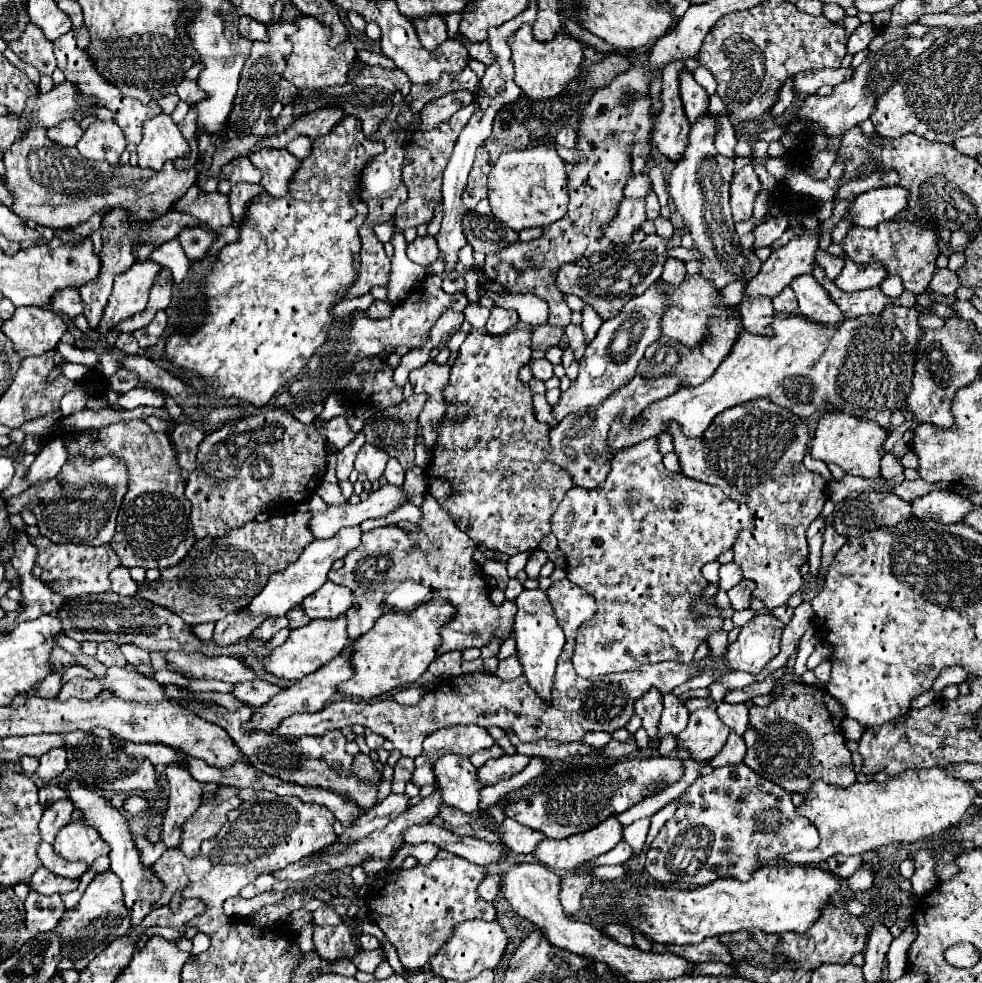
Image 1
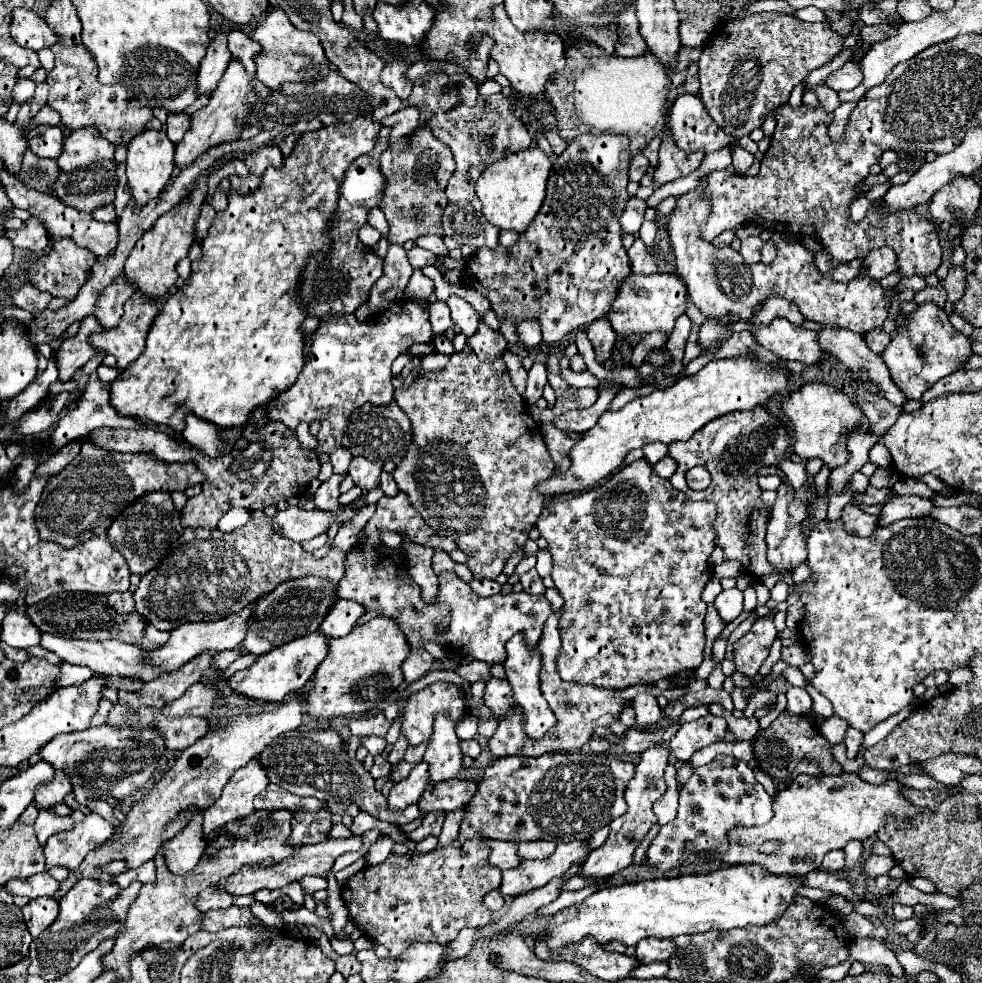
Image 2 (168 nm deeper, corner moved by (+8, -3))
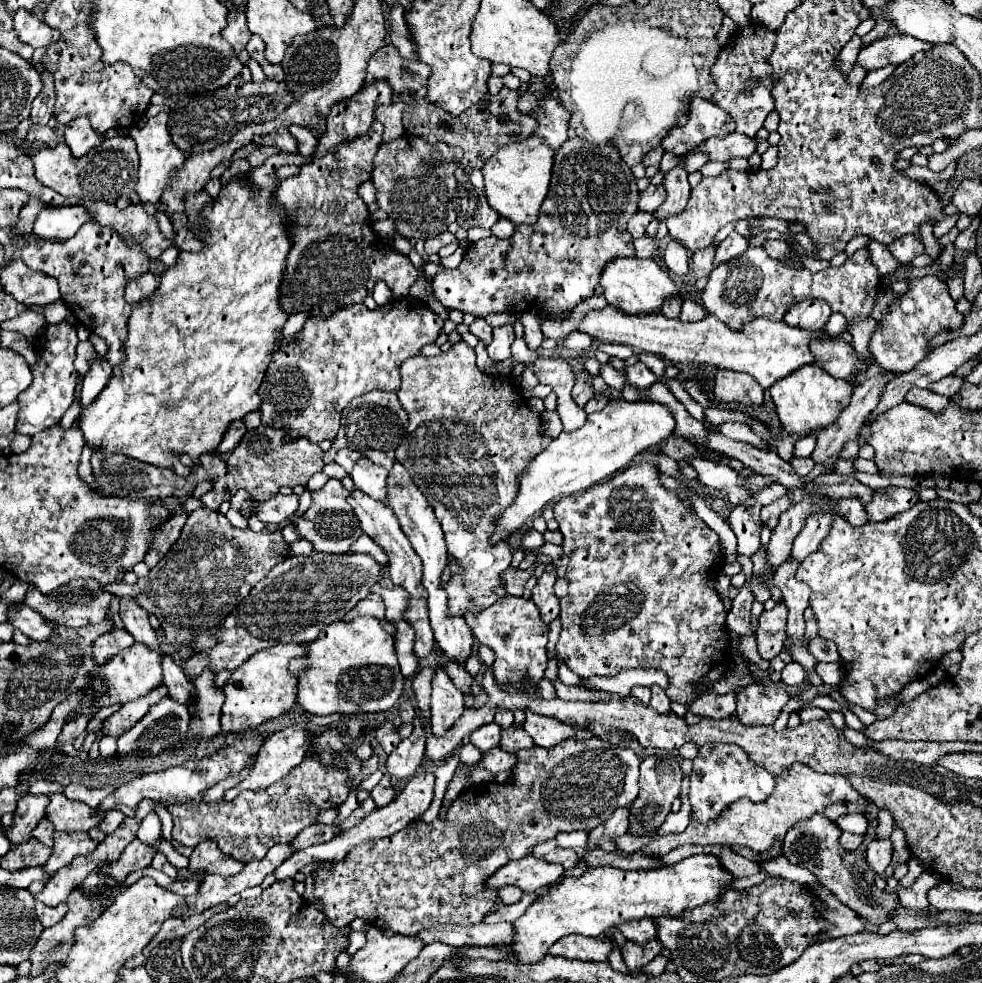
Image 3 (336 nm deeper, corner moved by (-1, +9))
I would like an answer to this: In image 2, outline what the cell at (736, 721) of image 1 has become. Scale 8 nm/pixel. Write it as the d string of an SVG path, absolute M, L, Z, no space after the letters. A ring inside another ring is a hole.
M725 712L723 718L727 720L727 726L737 734L739 740L753 740L759 732L759 720L753 718L735 718L731 712Z

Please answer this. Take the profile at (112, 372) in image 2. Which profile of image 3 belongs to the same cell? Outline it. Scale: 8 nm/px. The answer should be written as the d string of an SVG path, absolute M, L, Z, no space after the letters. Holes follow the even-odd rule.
M86 222L68 240L30 242L22 250L22 260L28 264L28 268L58 278L62 300L68 304L80 324L106 340L110 350L104 358L112 368L118 368L118 364L122 364L126 358L126 352L122 352L122 340L126 338L126 320L132 312L132 306L124 300L124 288L130 280L136 280L148 272L150 258L146 252L140 246L128 248L112 228Z

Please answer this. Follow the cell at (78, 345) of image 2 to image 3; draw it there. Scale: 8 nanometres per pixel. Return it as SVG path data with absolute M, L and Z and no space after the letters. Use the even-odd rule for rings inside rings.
M68 322L52 324L46 328L46 332L40 336L40 340L36 338L34 346L40 352L40 360L36 366L32 366L32 374L34 374L32 384L18 396L20 412L18 412L18 420L16 420L16 432L34 436L34 434L58 424L60 418L64 416L64 412L70 408L70 404L74 402L74 390L78 384L78 370L74 368L76 344L78 344L76 328Z

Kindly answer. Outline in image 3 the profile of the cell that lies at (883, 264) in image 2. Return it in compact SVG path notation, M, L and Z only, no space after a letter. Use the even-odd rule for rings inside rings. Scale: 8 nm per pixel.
M902 236L894 242L888 244L888 250L894 254L894 258L898 260L900 266L906 266L910 264L916 256L920 256L924 252L924 246L922 246L922 240L916 238L916 236Z

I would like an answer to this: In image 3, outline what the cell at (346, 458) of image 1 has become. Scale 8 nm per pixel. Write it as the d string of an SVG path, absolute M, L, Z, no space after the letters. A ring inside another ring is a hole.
M330 478L324 488L320 488L318 492L312 492L310 508L304 512L302 518L296 520L300 538L310 540L314 544L314 550L318 550L318 552L334 552L334 554L348 552L352 542L362 534L358 518L350 510L348 498L350 498L350 492L336 478ZM348 512L350 512L350 516L346 516Z

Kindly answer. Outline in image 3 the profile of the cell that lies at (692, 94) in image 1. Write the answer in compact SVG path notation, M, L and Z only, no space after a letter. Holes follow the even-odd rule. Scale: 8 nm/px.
M694 96L688 104L688 120L682 126L674 126L664 136L662 148L682 156L700 142L714 136L726 136L730 132L734 132L734 120L730 120L730 116L722 112L712 100Z

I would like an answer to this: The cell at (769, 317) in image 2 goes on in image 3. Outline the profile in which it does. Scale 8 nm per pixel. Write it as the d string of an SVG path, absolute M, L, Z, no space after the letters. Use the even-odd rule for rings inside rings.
M806 298L806 300L798 300L798 304L794 304L790 312L786 312L784 322L788 326L796 326L804 330L820 330L828 322L830 314L832 310L824 300Z

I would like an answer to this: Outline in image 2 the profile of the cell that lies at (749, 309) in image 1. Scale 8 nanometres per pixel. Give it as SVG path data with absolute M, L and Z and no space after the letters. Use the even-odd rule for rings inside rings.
M773 320L767 328L753 326L753 334L763 348L783 360L797 360L807 366L819 366L825 360L815 330L805 330L787 320Z

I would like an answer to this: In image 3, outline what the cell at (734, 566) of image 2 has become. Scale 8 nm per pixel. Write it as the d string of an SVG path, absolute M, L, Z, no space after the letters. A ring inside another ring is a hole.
M748 500L744 504L734 506L728 516L728 524L738 538L738 554L752 556L760 548L760 508L762 506L758 502Z

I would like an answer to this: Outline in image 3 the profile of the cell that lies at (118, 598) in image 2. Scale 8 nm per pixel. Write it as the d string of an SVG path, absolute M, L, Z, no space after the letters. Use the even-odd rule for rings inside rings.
M120 596L118 602L120 602L120 618L124 620L124 626L134 636L134 640L146 644L148 648L156 648L158 636L148 622L148 612L142 610L142 606L136 600L130 600L130 596Z

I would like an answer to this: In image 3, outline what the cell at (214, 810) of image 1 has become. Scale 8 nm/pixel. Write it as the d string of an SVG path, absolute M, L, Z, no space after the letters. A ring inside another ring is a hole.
M288 726L284 730L270 734L262 744L262 752L258 754L256 764L250 770L250 776L236 788L228 790L224 794L224 800L230 802L242 790L248 790L248 788L264 790L272 786L304 760L308 746L310 746L308 732L302 726Z

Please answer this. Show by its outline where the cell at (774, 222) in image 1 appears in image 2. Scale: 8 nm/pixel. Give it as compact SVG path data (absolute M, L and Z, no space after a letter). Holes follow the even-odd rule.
M749 236L749 238L743 238L739 254L743 256L743 260L745 260L747 264L761 262L761 246L763 246L763 240L761 240L759 236Z

